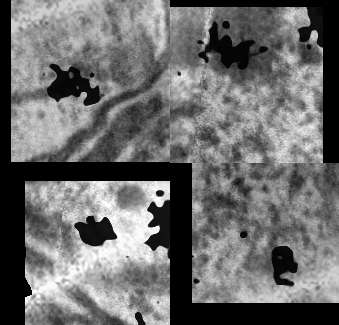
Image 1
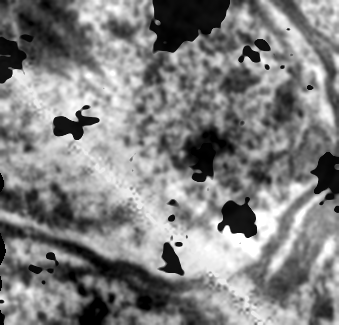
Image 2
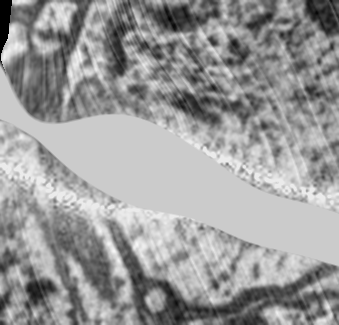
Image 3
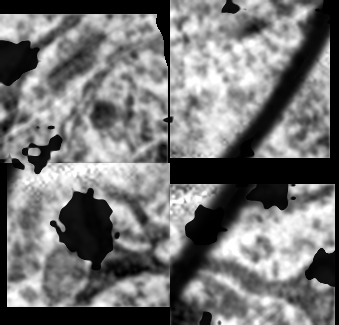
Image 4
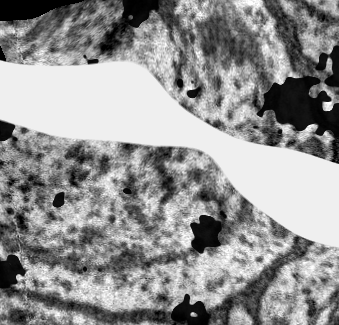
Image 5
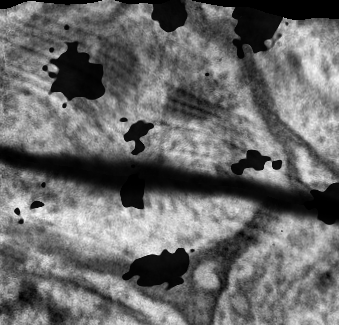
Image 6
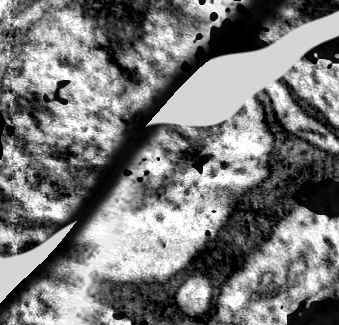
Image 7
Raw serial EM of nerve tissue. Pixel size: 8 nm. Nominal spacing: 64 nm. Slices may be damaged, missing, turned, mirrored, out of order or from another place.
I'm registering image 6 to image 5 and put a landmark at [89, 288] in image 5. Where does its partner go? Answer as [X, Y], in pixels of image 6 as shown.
[61, 230]

